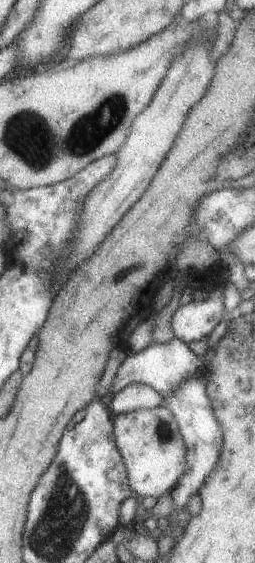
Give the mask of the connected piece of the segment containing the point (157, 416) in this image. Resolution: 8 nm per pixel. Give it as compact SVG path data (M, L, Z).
M167 406L156 409L141 409L127 414L115 415L116 435L119 448L128 464L130 480L134 495L140 498L163 498L167 492L172 493L180 484L181 478L189 470L189 445L183 434L180 422L176 414Z

